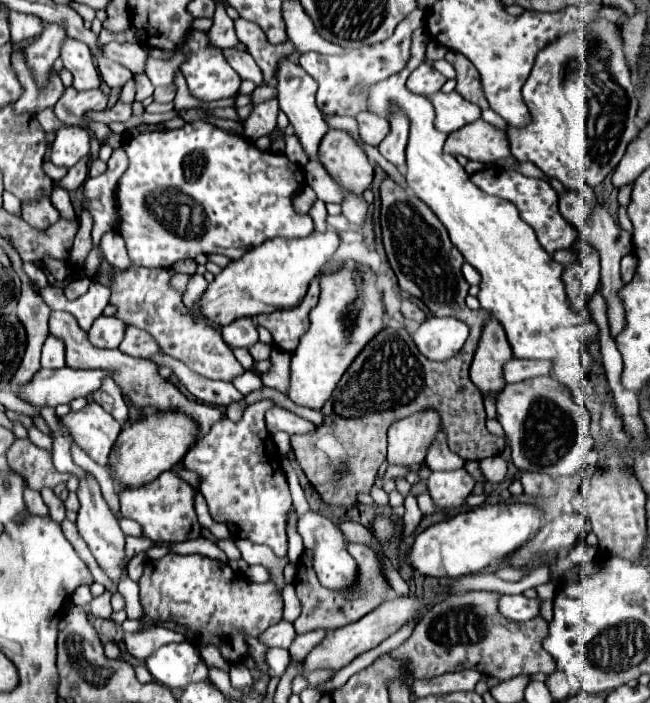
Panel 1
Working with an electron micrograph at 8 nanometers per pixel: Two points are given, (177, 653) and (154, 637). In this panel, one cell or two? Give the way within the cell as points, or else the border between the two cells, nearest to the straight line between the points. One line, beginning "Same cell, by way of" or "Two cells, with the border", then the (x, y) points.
Two cells, with the border (144, 663), (161, 646), (170, 643), (181, 643), (186, 639)

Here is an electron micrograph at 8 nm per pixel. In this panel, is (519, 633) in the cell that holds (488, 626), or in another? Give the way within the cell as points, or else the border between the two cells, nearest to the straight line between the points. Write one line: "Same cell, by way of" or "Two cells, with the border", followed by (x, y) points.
Same cell, by way of (516, 636)

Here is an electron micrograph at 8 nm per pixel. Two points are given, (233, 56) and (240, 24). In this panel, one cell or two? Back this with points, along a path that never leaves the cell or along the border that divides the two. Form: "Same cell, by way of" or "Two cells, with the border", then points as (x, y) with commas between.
Two cells, with the border (243, 47), (255, 59), (257, 66), (259, 66), (260, 71), (263, 73), (265, 83)

